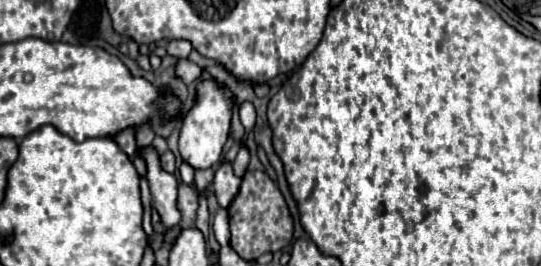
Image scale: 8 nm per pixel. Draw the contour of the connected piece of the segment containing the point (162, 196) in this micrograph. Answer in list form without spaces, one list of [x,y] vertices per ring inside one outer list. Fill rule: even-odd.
[[[143,147],[143,149],[139,149],[139,155],[147,163],[147,181],[149,181],[149,189],[151,189],[153,207],[157,207],[165,227],[177,225],[179,211],[177,211],[177,179],[175,179],[175,175],[163,171],[159,153],[155,147]]]

